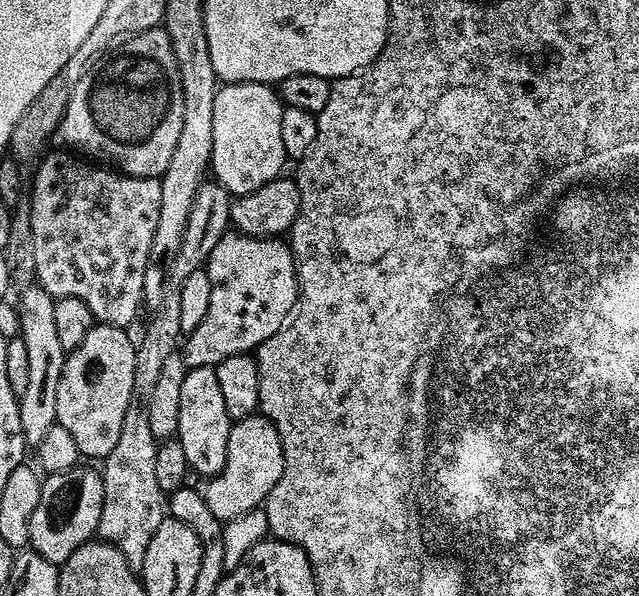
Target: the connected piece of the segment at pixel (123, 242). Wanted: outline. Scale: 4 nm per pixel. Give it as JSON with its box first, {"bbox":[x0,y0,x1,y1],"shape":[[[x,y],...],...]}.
{"bbox":[29,149,161,328],"shape":[[[55,149],[52,155],[44,154],[37,166],[35,180],[29,183],[37,265],[34,282],[43,287],[45,293],[49,293],[54,300],[77,297],[77,301],[85,301],[96,323],[130,328],[130,323],[139,315],[139,307],[144,306],[145,265],[149,261],[153,233],[157,233],[157,213],[161,213],[159,179],[124,175],[63,149]]]}

